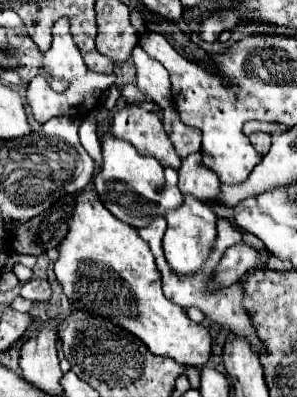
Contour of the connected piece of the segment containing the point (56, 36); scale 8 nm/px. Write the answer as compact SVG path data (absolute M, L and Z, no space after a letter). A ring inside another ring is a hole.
M61 17L53 25L53 45L51 45L49 51L43 53L41 71L27 85L27 101L29 101L31 111L33 111L33 115L39 123L45 123L45 121L49 121L53 117L61 117L61 115L65 115L65 117L85 117L99 105L103 91L113 83L115 83L113 73L111 75L101 75L101 73L93 73L85 67L85 61L83 61L77 45L71 39L71 33L69 33L69 19ZM49 79L67 81L67 89L63 93L51 91Z

